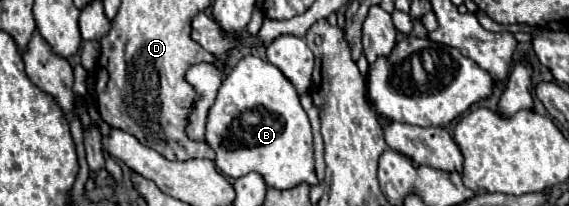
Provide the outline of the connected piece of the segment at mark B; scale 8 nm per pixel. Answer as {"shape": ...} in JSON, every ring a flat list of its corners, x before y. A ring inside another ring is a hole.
{"shape":[[245,55,223,79,217,99,207,115,207,143,215,151,217,169,229,177,237,179,251,171,263,175,265,183,277,189,291,189,297,183,305,181,309,185,317,183,315,161,313,161,313,133,307,113,299,103,299,95,293,83,269,61,263,61,255,55]]}

